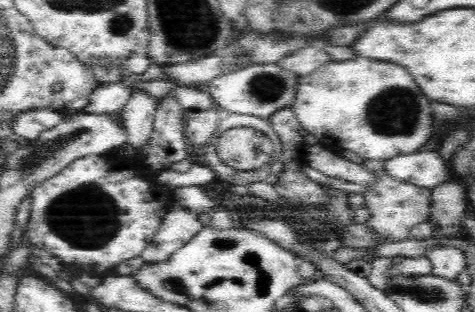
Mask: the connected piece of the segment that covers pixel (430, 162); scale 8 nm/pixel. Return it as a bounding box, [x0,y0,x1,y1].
[386,151,450,189]

